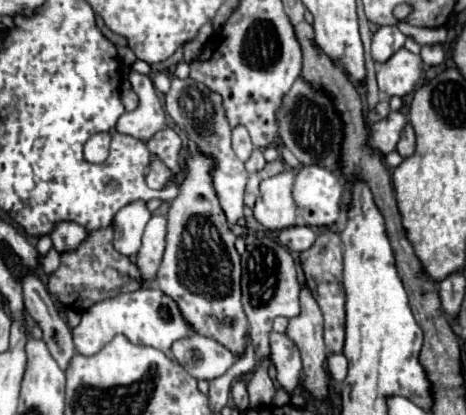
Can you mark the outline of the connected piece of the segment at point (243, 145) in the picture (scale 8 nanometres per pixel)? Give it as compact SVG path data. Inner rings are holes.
M236 125L232 129L232 149L234 149L234 153L238 155L240 161L246 161L250 157L254 147L252 147L252 141L250 141L250 135L248 135L246 127Z

